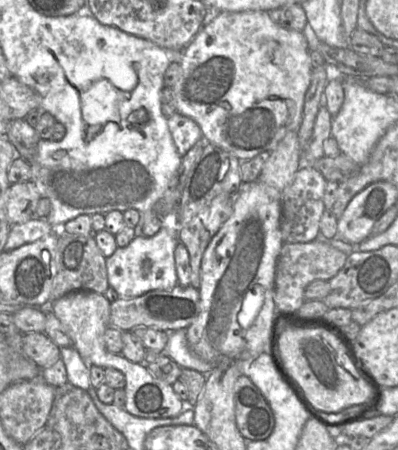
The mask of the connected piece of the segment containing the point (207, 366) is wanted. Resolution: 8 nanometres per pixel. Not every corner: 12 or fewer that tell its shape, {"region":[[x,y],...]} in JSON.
{"region":[[184,329],[169,333],[163,353],[182,369],[207,375],[213,363],[191,350]]}

